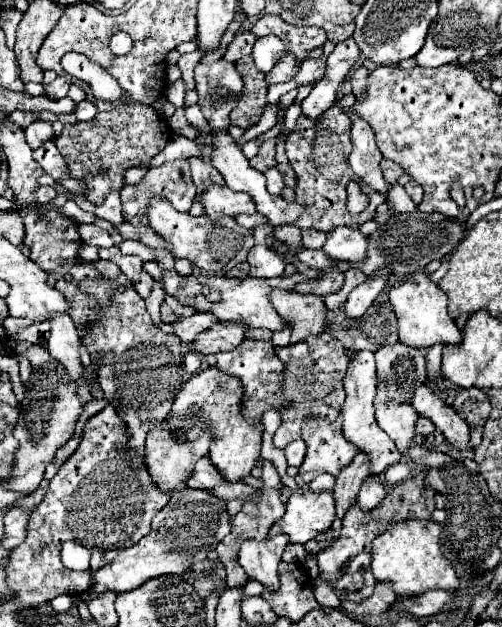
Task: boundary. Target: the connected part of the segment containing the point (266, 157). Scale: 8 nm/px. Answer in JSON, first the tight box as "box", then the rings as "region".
{"box":[250,139,278,171],"region":[[[268,139],[268,141],[264,141],[262,143],[262,147],[260,147],[260,151],[258,151],[258,155],[254,157],[254,159],[250,159],[250,165],[254,167],[254,169],[258,169],[258,171],[266,171],[266,169],[270,169],[270,167],[276,167],[276,141],[278,139]]]}

